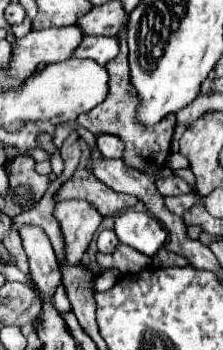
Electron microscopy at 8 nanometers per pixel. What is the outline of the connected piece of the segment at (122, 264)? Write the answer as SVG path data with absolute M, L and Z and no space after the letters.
M118 243L118 247L114 249L114 255L96 253L96 261L104 269L116 267L122 273L138 273L138 271L142 271L144 267L148 267L152 263L150 257L138 253L136 249L132 249L132 247L124 245L124 243Z

